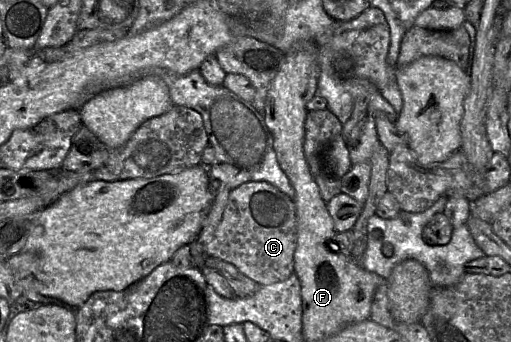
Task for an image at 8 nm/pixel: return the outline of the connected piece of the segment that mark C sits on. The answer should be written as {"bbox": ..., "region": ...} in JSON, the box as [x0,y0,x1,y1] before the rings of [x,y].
{"bbox":[206,181,296,285],"region":[[[248,181],[230,191],[206,255],[234,265],[259,285],[286,280],[294,272],[296,209],[293,199],[266,181]]]}

